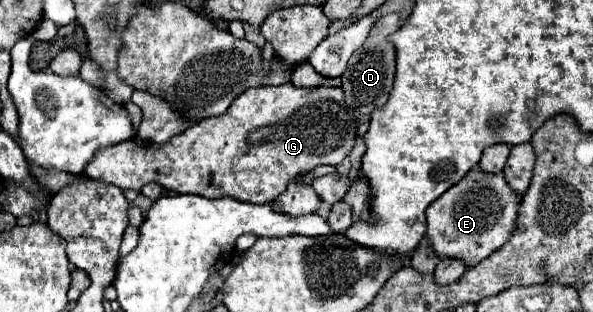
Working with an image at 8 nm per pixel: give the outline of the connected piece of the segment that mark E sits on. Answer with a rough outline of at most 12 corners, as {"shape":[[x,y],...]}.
{"shape":[[474,167],[428,207],[440,257],[472,267],[508,241],[520,199]]}

